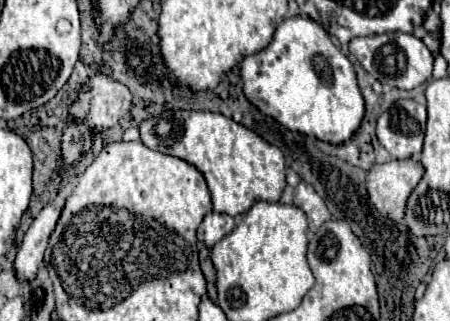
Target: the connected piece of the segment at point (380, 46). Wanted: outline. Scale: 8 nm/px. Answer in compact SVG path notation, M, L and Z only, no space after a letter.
M383 33L369 37L355 37L349 41L349 53L363 65L363 69L373 75L383 85L391 85L397 89L411 91L419 87L423 81L431 77L433 71L433 55L423 45L423 41L415 39L409 33Z

